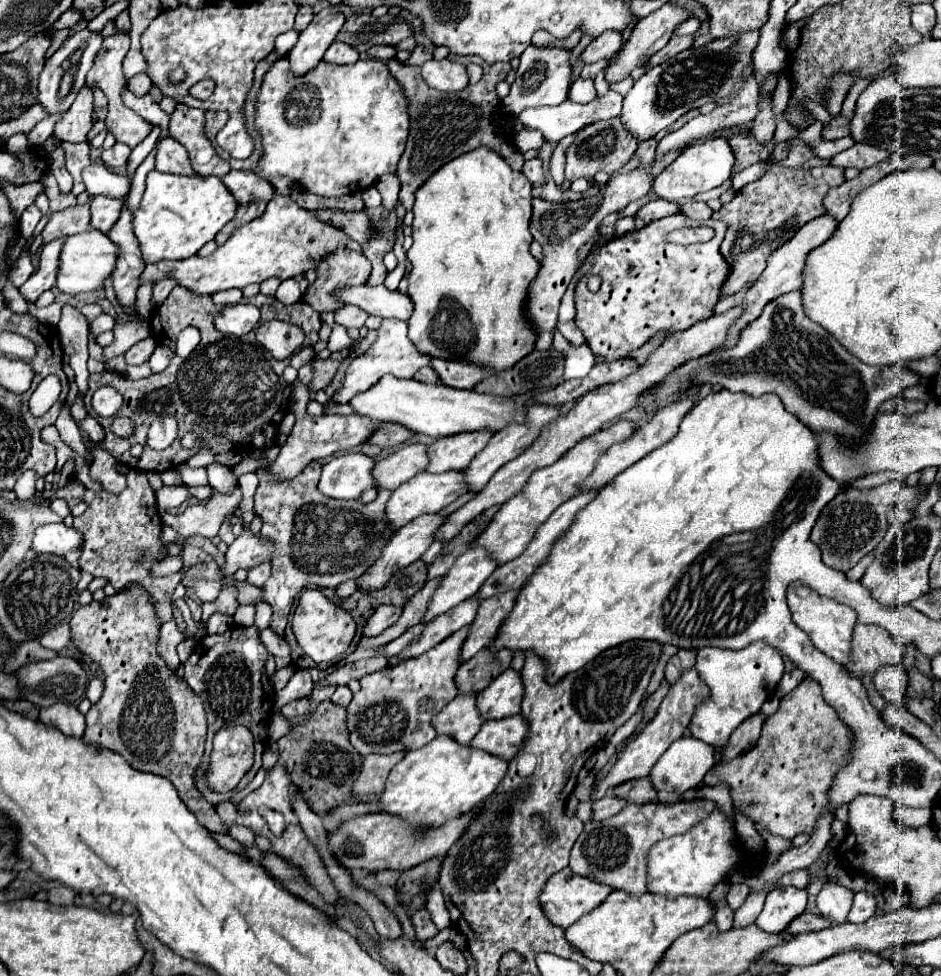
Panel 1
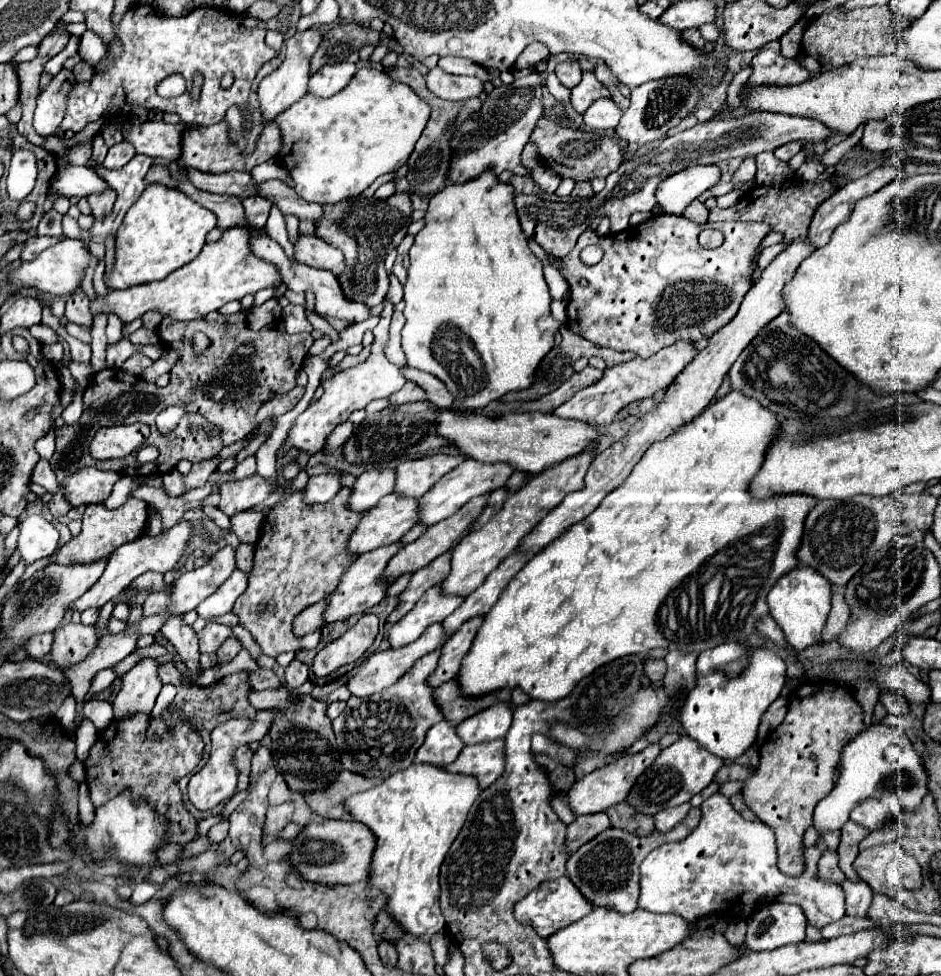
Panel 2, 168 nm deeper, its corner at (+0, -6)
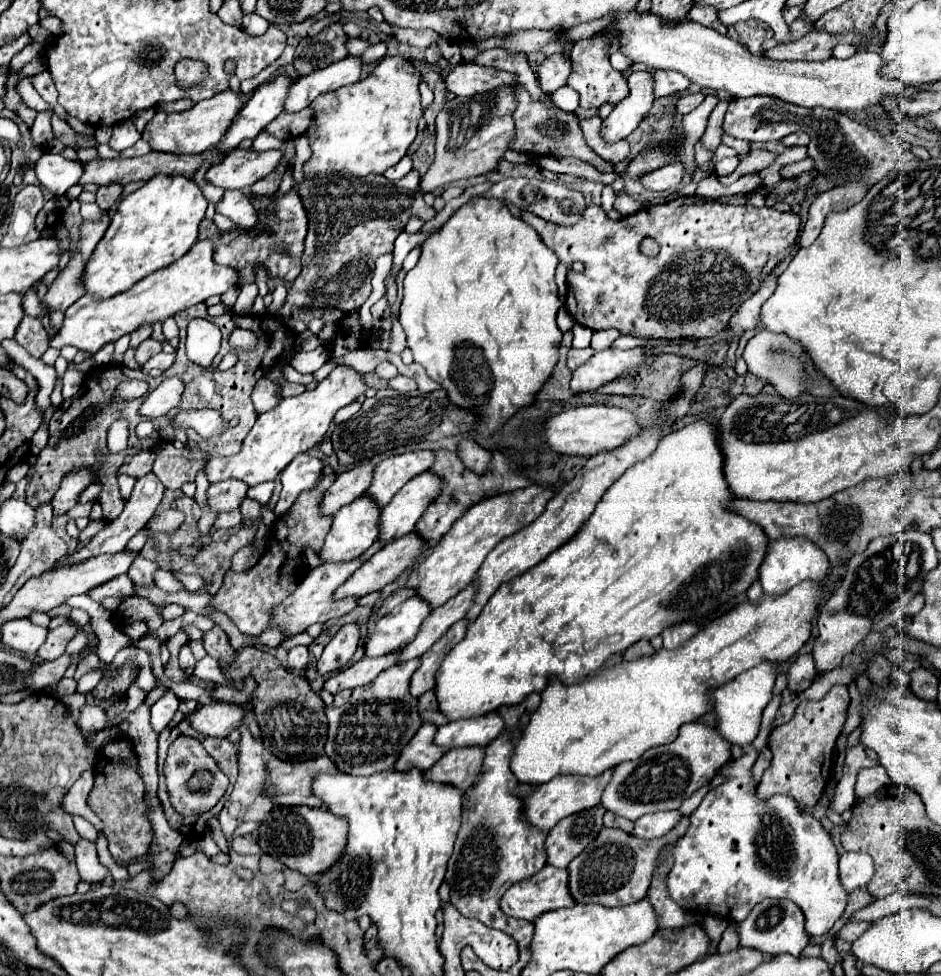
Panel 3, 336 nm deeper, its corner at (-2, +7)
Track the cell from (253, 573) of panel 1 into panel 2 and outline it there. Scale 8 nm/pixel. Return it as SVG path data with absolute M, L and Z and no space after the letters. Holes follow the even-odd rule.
M240 543L236 547L236 565L238 565L238 569L250 573L250 567L254 565L254 545Z

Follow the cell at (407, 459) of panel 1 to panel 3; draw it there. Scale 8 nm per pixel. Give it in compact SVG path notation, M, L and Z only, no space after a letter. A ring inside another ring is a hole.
M358 464L342 474L338 474L336 482L326 490L322 500L322 514L336 514L348 502L366 494L368 486L372 484L372 470L374 464Z

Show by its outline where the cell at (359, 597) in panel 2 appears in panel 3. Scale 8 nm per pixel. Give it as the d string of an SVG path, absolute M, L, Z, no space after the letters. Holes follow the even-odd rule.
M354 558L352 562L328 562L328 564L320 564L318 568L310 570L298 584L298 588L274 610L274 618L272 618L272 626L280 626L284 628L284 636L294 636L298 632L304 632L308 626L312 626L314 622L328 622L332 618L340 618L344 614L348 614L350 610L354 610L358 606L360 598L334 598L334 592L338 586L342 586L346 582L348 576L354 574L354 570L358 570L358 566L362 566L364 560L362 558Z

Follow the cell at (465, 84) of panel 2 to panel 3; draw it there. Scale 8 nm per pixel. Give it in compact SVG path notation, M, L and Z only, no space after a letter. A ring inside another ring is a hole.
M460 62L452 66L446 76L446 86L456 96L472 96L478 92L494 90L500 84L516 84L516 74L484 68L474 62Z

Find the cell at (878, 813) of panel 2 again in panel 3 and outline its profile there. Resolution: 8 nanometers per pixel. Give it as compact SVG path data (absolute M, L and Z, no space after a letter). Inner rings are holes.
M872 766L872 768L864 768L858 772L856 778L856 798L868 798L872 796L876 790L880 790L882 786L892 784L892 778L888 778L888 772L884 770L884 766Z

